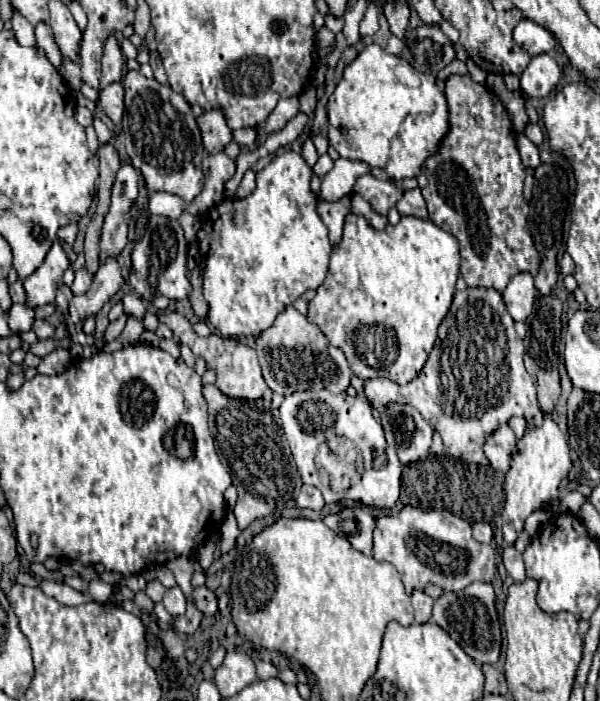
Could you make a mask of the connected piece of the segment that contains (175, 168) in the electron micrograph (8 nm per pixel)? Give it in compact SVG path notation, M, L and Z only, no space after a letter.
M128 70L122 76L122 86L126 92L122 132L132 166L142 172L146 188L150 192L164 190L168 194L180 196L184 202L192 202L204 186L204 174L200 166L204 146L188 102L170 86L162 86L156 80L148 80L138 70Z

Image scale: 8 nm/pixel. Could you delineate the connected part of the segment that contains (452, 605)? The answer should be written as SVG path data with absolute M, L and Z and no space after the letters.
M472 582L468 588L460 592L444 592L434 602L432 620L440 628L444 628L462 650L476 660L476 664L494 664L500 658L500 622L494 608L494 588L488 582Z

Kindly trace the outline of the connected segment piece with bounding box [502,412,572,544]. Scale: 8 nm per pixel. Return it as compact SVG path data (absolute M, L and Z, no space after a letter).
M544 412L542 424L528 422L526 434L516 440L516 452L512 454L510 470L506 472L506 484L504 484L506 504L504 504L504 512L502 512L502 522L504 522L502 532L504 532L504 540L508 544L516 542L516 538L524 526L524 520L534 510L540 510L546 502L550 502L552 498L558 498L558 486L568 476L570 468L572 468L570 448L568 448L566 436L558 428L554 416L550 412Z

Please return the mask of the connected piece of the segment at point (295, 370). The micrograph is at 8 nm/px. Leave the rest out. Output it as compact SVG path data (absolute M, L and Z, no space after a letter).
M294 306L284 308L284 312L280 312L280 316L274 320L272 328L266 328L264 332L260 332L260 336L254 338L254 348L262 366L262 376L266 380L266 384L278 392L278 394L292 394L292 392L300 392L300 390L322 390L326 388L332 394L342 394L346 392L346 388L350 386L350 378L352 378L352 370L346 362L346 356L340 348L334 348L326 336L320 332L320 328L312 322L306 320L304 314L300 314Z

